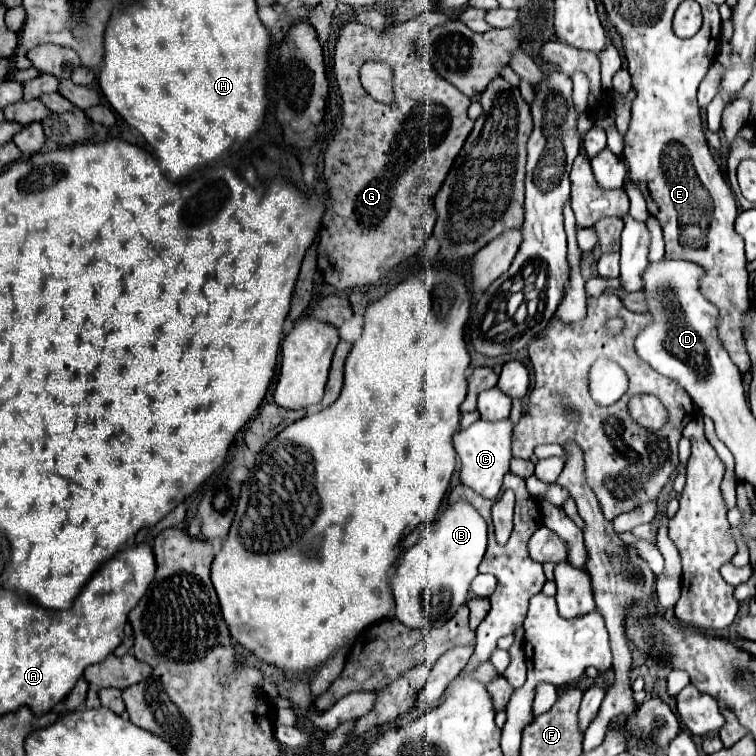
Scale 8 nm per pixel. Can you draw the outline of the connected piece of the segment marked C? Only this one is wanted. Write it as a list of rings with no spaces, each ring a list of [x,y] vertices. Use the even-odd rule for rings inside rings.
[[[505,418],[505,420],[477,420],[471,424],[467,430],[459,430],[453,436],[453,446],[455,452],[461,460],[461,470],[459,478],[463,486],[469,486],[483,498],[497,498],[501,490],[503,476],[509,472],[509,460],[511,460],[511,442],[513,442],[513,428],[515,424]]]

